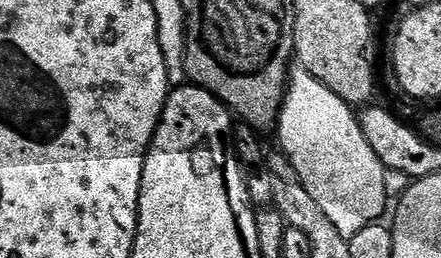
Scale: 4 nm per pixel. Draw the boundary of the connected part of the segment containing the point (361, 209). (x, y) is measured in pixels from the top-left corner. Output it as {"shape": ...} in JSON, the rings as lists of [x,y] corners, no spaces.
{"shape":[[[293,81],[287,91],[276,125],[279,147],[298,172],[305,190],[349,240],[382,218],[386,208],[386,169],[363,134],[353,109],[323,84],[307,81]]]}

